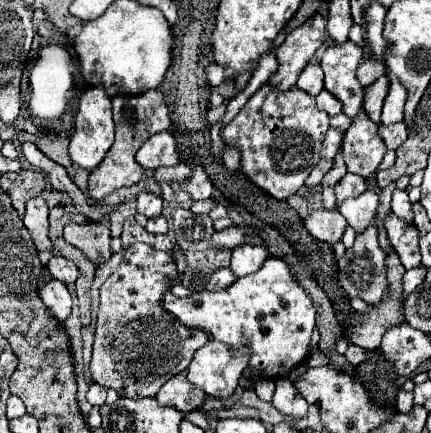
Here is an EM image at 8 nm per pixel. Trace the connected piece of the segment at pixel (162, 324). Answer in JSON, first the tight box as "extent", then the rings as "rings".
{"extent":[91,243,209,397],"rings":[[[145,243],[125,249],[117,271],[101,287],[91,377],[95,383],[115,389],[121,397],[155,397],[157,389],[173,375],[189,367],[195,351],[209,341],[207,333],[183,327],[161,305],[163,293],[177,283],[177,265],[169,253]]]}

